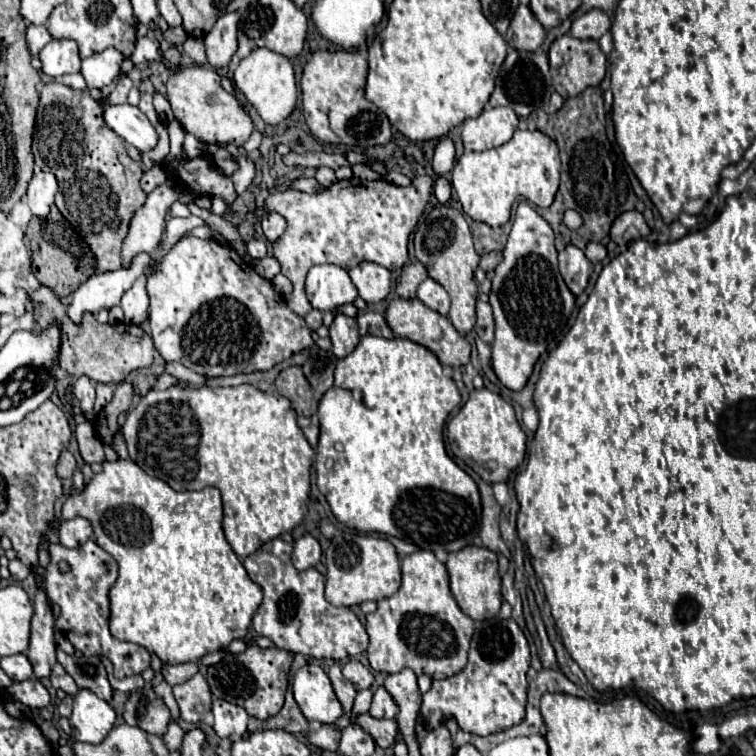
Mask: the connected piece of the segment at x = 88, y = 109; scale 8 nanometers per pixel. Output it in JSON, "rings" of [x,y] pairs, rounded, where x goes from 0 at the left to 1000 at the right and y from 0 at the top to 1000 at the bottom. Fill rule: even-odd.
{"rings":[[[77,107],[56,112],[42,202],[50,221],[74,231],[79,245],[74,274],[119,327],[132,361],[159,353],[159,329],[172,292],[196,261],[185,247],[185,218],[161,216],[159,189],[159,179],[140,165],[130,131]]]}

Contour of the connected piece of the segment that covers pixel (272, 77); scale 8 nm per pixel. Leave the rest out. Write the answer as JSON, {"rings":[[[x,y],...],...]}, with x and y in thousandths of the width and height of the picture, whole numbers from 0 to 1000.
{"rings":[[[336,65],[328,75],[323,75],[310,94],[310,112],[315,120],[323,123],[323,128],[344,149],[352,165],[365,165],[376,160],[389,147],[394,131],[392,102],[384,81],[357,65]]]}

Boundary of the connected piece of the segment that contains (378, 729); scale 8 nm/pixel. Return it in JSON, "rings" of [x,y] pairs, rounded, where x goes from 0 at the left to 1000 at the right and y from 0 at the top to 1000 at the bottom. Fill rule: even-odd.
{"rings":[[[487,943],[474,948],[474,959],[481,967],[489,967],[495,972],[495,980],[503,983],[503,988],[516,988],[524,980],[526,972],[526,959],[521,951],[492,951]]]}

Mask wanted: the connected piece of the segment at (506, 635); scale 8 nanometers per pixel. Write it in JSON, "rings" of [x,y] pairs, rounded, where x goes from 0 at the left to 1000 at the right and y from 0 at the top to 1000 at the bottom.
{"rings":[[[651,816],[643,821],[630,824],[630,835],[624,843],[622,853],[622,866],[619,866],[619,880],[614,882],[611,893],[601,893],[585,901],[571,901],[569,917],[558,922],[558,935],[556,943],[561,948],[561,956],[566,964],[577,964],[587,959],[593,951],[601,951],[611,967],[627,970],[627,972],[651,972],[661,970],[667,964],[675,964],[685,959],[696,948],[696,914],[698,914],[698,901],[696,901],[696,888],[701,882],[701,858],[698,848],[685,829],[680,819],[664,819],[664,816]]]}

